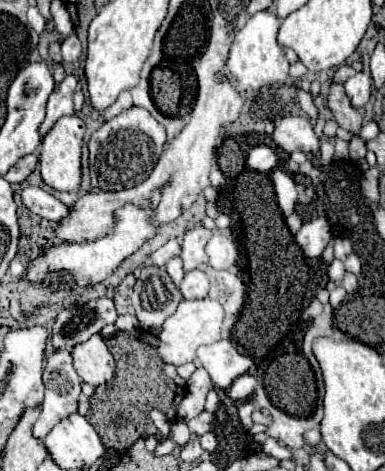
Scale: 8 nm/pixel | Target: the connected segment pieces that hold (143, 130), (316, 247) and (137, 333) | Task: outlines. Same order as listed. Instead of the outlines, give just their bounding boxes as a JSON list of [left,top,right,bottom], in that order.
[[89,106,165,190],[295,218,331,260],[87,330,185,452]]

